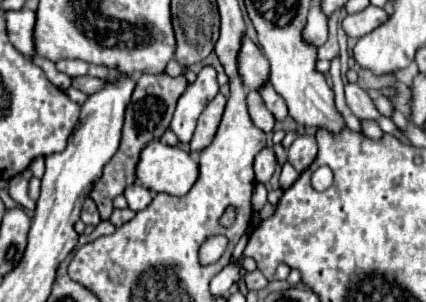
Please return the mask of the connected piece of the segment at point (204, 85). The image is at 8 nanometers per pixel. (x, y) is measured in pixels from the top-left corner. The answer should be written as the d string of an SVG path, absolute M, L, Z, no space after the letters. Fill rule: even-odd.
M202 67L196 81L188 85L184 95L178 99L174 119L170 129L178 135L180 143L190 143L196 121L206 109L206 105L218 95L218 83L216 83L216 71L212 67Z

